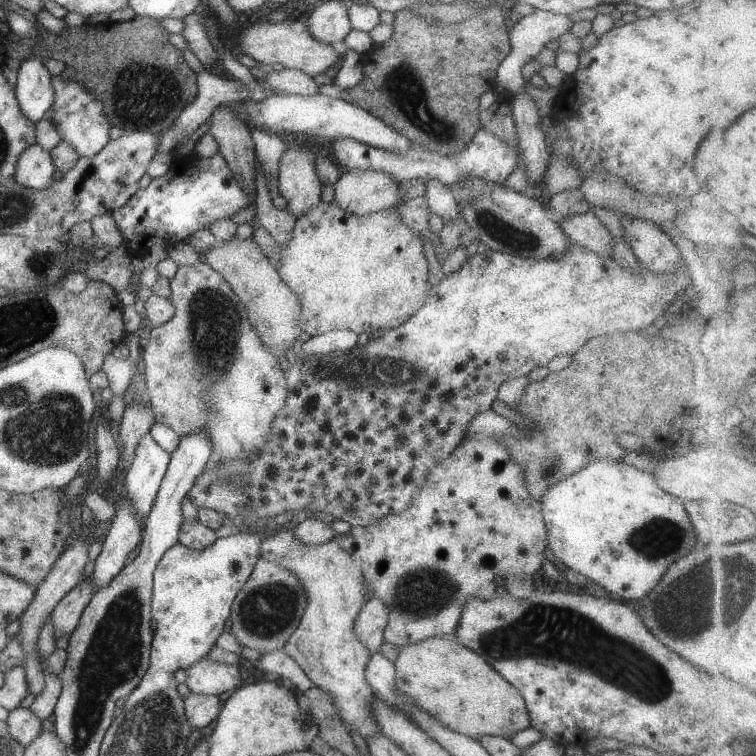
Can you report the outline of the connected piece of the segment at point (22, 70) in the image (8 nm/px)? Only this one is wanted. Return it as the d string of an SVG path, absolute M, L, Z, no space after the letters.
M39 55L20 61L16 76L14 96L19 110L29 118L29 122L36 124L51 109L54 98L52 77Z

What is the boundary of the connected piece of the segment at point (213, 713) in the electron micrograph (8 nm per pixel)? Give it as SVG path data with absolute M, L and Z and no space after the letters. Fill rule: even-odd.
M191 693L183 699L184 716L192 729L200 729L210 725L217 719L223 704L223 697L214 695L195 695Z

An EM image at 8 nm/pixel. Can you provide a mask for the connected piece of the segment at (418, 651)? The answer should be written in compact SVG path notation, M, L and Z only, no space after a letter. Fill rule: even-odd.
M451 636L432 637L399 647L394 667L394 685L420 710L439 720L448 730L473 740L483 735L506 739L530 726L522 694L476 652L461 646Z

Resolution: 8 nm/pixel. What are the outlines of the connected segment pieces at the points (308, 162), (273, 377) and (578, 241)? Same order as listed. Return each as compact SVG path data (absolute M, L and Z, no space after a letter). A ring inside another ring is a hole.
M283 141L285 150L277 168L278 193L287 201L286 209L295 218L303 216L311 206L320 202L321 184L316 176L314 158L304 144Z
M200 260L193 264L178 264L177 268L175 268L175 274L169 279L169 290L168 300L174 309L173 317L162 326L150 328L150 332L148 332L149 338L147 338L147 343L142 347L140 354L143 380L145 380L147 394L149 394L150 408L154 413L154 423L169 426L177 434L177 437L187 436L189 432L201 430L209 438L209 442L213 444L211 459L215 461L229 462L229 460L237 460L237 458L257 456L259 454L259 448L265 446L267 440L271 438L269 426L271 426L275 414L283 408L285 398L287 397L285 378L283 378L283 372L277 364L277 359L263 346L257 334L255 334L253 328L249 325L247 312L245 311L244 305L239 301L239 298L227 286L227 282L215 270L212 270L205 264L205 262Z
M591 210L558 217L557 223L562 228L569 244L591 249L596 254L611 257L612 238L603 223L593 215Z

